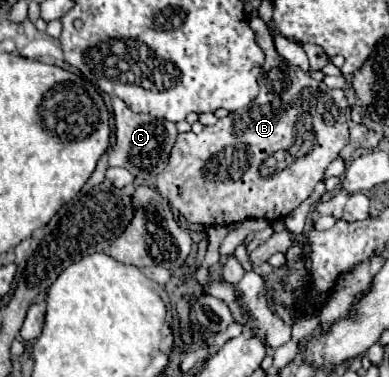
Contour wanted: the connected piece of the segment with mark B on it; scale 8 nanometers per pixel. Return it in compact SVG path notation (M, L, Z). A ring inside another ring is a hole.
M251 16L249 24L255 30L257 42L267 56L263 74L259 76L259 96L251 102L251 106L231 112L217 124L205 126L199 134L179 134L167 168L157 176L159 194L163 194L163 198L167 198L171 206L177 208L191 224L227 226L247 218L265 218L269 222L283 220L303 200L309 198L315 184L325 178L329 164L349 142L345 92L327 88L323 82L313 80L309 72L303 72L279 56L267 24L259 16ZM275 154L287 156L287 160L279 160Z

